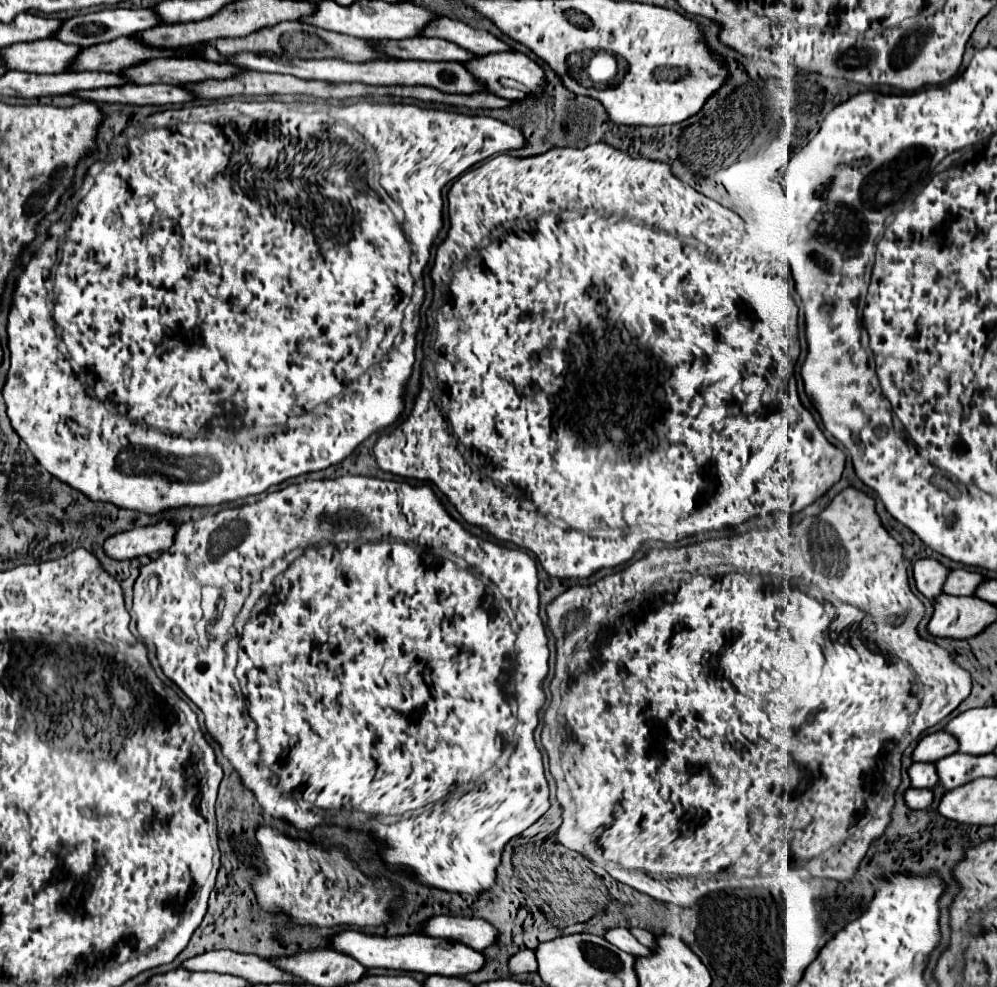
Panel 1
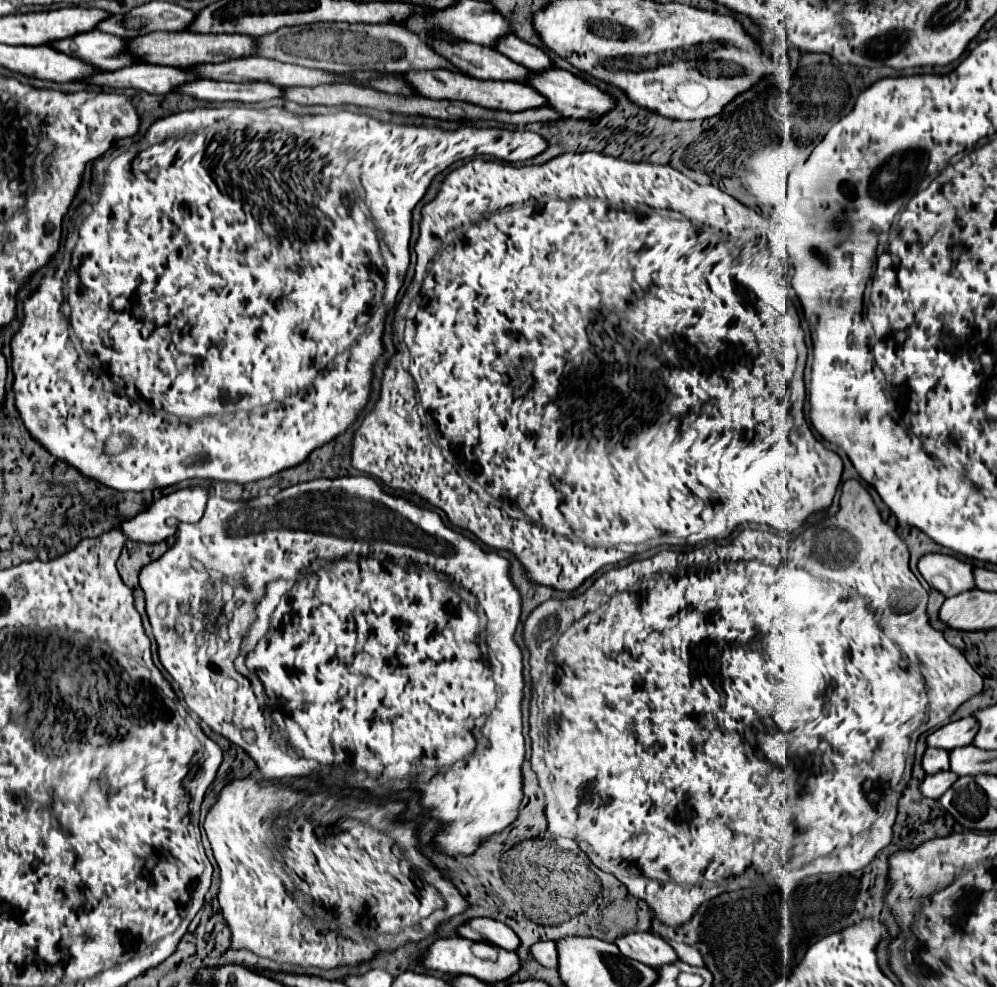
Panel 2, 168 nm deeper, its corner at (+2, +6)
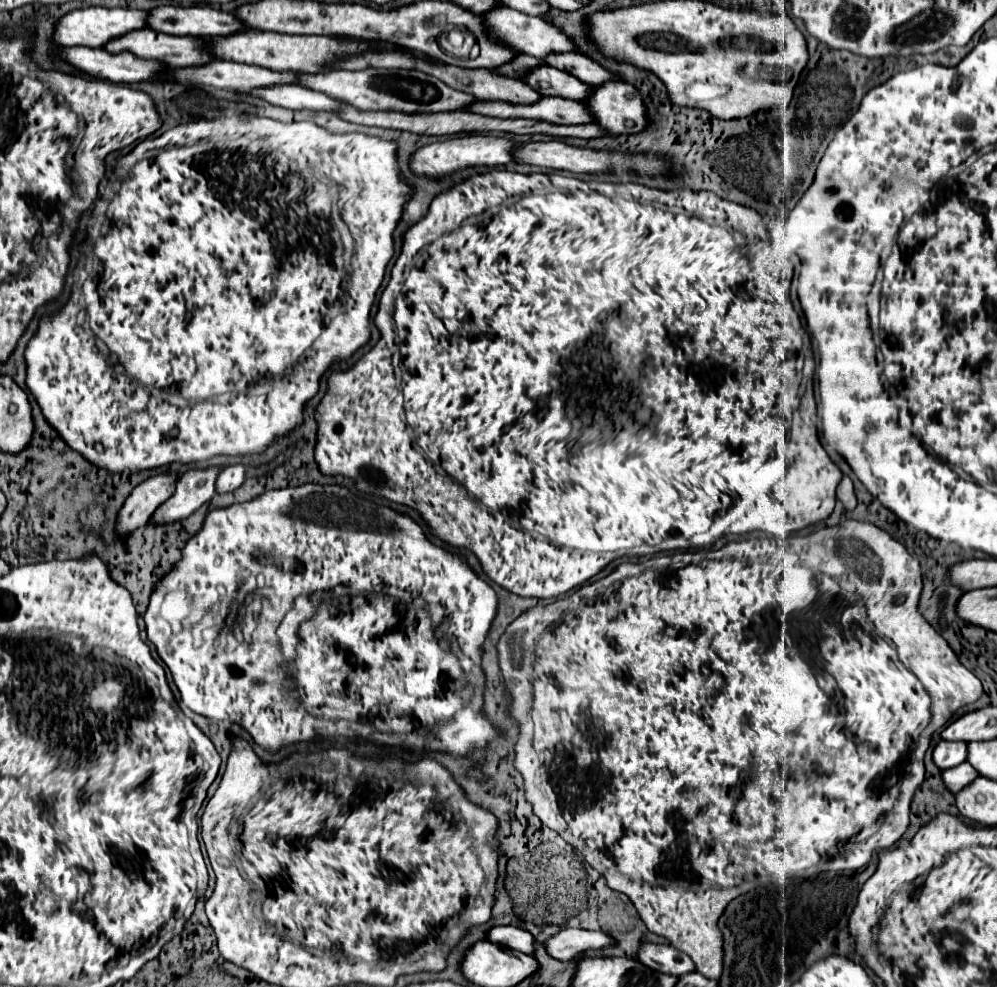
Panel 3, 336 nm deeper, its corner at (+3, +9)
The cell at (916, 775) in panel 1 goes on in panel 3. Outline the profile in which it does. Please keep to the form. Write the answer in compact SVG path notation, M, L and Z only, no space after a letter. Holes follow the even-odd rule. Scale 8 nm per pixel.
M941 740L935 746L933 760L935 760L935 764L941 770L959 766L961 762L967 760L967 742L947 742L947 740Z

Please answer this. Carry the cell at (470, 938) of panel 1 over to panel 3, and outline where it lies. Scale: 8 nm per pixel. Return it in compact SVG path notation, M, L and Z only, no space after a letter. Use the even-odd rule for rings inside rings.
M495 926L489 932L489 940L525 954L535 954L535 936L517 926Z

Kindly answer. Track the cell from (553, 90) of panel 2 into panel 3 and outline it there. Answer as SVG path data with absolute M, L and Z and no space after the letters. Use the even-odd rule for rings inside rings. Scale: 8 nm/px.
M607 82L603 86L595 86L595 94L591 94L585 104L591 108L595 122L613 134L639 134L649 126L647 106L643 104L641 94L633 84Z

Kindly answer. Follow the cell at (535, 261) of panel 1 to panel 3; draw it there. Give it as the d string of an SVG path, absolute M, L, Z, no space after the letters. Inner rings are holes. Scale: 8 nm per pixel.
M493 170L487 174L475 174L473 178L457 184L453 190L443 192L433 200L433 206L429 214L413 224L405 234L403 234L403 246L401 254L391 270L391 282L381 294L379 302L379 312L375 316L375 324L381 332L379 342L365 352L351 368L347 370L335 370L327 378L327 390L325 396L321 398L319 406L315 408L315 420L317 420L317 442L315 442L315 462L317 468L323 476L345 476L353 480L355 490L363 492L373 498L385 498L389 502L397 502L403 506L413 508L419 512L419 516L425 520L425 524L431 528L431 532L441 538L443 542L455 546L455 548L467 548L471 550L481 566L483 572L501 588L509 590L511 594L523 596L523 598L557 598L571 588L579 586L581 582L589 580L597 572L601 572L609 562L617 558L634 558L638 556L647 556L647 554L657 554L657 552L667 552L667 550L679 550L679 548L710 548L721 536L725 534L747 534L747 532L765 532L777 538L787 538L789 534L803 530L815 522L821 522L829 518L829 514L835 508L835 488L841 482L843 473L837 465L830 459L825 450L819 450L819 434L817 430L811 430L811 426L795 426L791 422L791 408L799 404L797 392L801 384L801 370L803 370L803 356L801 356L801 334L793 328L791 324L791 314L793 314L793 304L791 304L791 280L793 280L793 266L789 264L775 264L771 256L771 240L767 234L767 226L763 224L761 214L755 210L721 200L713 192L691 192L691 190L651 190L641 184L605 184L605 182L583 182L559 174L517 174L509 170ZM397 316L397 332L399 332L399 341L394 330L393 318ZM401 352L401 372L403 372L403 392L401 384L393 384L395 378L394 368L392 365L392 355ZM411 426L415 430L417 437L415 444L420 448L415 450L411 442ZM424 457L432 463L437 463L441 458L443 472L439 474L433 464L429 464Z

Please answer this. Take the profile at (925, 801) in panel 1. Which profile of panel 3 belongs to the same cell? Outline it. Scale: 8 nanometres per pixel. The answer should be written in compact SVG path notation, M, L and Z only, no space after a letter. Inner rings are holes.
M963 762L951 770L943 770L943 780L953 794L963 790L963 786L969 786L975 778L979 778L979 774L969 762Z

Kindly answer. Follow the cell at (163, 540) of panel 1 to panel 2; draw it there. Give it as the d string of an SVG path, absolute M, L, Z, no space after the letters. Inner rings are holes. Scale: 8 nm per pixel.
M192 487L192 489L178 489L158 501L154 501L146 511L138 513L136 517L128 519L122 523L122 533L132 539L132 541L140 541L140 543L160 543L168 537L172 537L176 533L176 525L178 523L198 523L202 513L204 513L204 505L208 501L208 491L202 487Z

